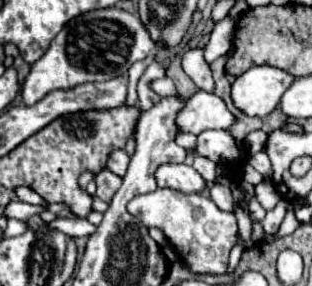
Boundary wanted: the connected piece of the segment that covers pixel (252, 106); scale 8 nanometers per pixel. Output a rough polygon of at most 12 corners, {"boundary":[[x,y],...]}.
{"boundary":[[258,65],[236,77],[232,101],[246,115],[278,107],[294,75]]}

